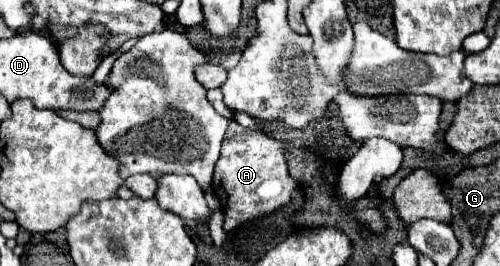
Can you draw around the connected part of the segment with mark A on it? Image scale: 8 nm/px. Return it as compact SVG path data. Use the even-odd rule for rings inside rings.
M234 120L230 121L226 138L222 142L222 152L214 168L212 188L220 198L224 210L224 230L230 232L236 226L254 220L258 216L270 214L284 204L290 204L292 192L298 182L288 174L282 142L248 130Z

